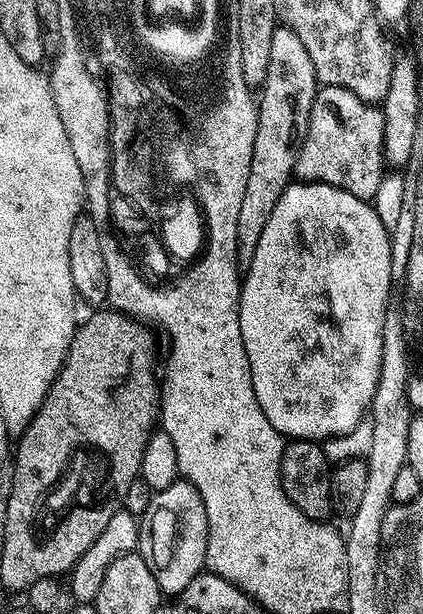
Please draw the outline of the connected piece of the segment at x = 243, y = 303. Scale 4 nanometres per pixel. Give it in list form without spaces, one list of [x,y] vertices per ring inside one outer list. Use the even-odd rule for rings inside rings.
[[[292,184],[277,200],[277,208],[273,208],[273,216],[269,216],[269,224],[265,224],[265,232],[261,232],[261,241],[257,244],[257,252],[253,252],[251,265],[246,267],[245,277],[239,291],[239,323],[241,324],[241,340],[245,344],[245,356],[249,356],[249,372],[253,380],[253,392],[257,392],[257,404],[261,404],[261,412],[269,419],[269,424],[277,428],[277,432],[287,440],[326,440],[342,434],[353,432],[357,424],[364,421],[368,413],[373,392],[377,388],[377,380],[381,372],[381,356],[383,355],[383,325],[389,313],[387,301],[391,298],[391,236],[388,228],[381,222],[370,201],[353,196],[336,186],[322,184]]]

